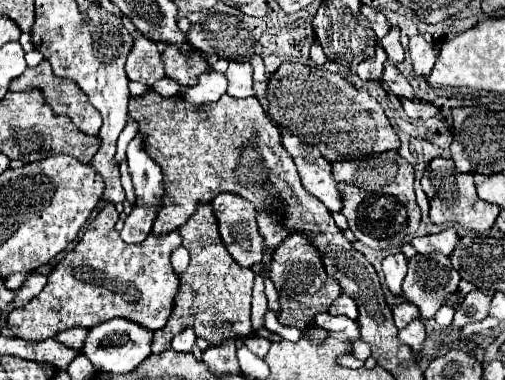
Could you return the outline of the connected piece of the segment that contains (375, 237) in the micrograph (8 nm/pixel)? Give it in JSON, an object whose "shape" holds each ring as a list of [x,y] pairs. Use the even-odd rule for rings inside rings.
{"shape":[[[386,151],[356,161],[340,161],[332,165],[332,173],[344,197],[342,215],[348,219],[350,231],[360,243],[376,251],[400,249],[402,237],[418,229],[420,209],[414,199],[414,169],[398,151]]]}

